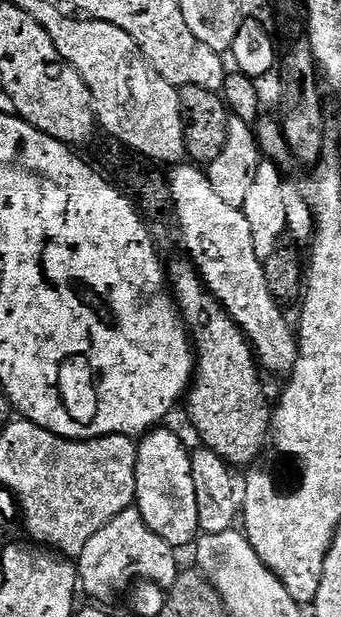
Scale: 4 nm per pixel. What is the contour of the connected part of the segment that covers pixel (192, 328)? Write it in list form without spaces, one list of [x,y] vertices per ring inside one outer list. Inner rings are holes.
[[[184,261],[184,263],[174,264],[173,267],[169,266],[166,271],[166,278],[170,284],[171,290],[174,292],[174,302],[176,306],[180,308],[180,317],[184,321],[184,326],[188,328],[188,333],[194,348],[194,354],[196,356],[194,378],[186,392],[186,404],[188,403],[188,415],[192,418],[192,427],[200,434],[199,442],[203,444],[203,446],[209,447],[211,451],[221,455],[225,463],[231,465],[233,468],[239,469],[239,467],[244,467],[247,463],[252,463],[259,457],[260,450],[263,449],[264,443],[266,447],[266,440],[269,438],[270,428],[272,426],[273,412],[270,410],[270,403],[268,407],[268,399],[264,396],[264,387],[260,384],[260,375],[262,376],[262,371],[258,366],[258,359],[254,354],[254,348],[252,344],[248,342],[247,337],[244,335],[243,331],[241,331],[235,320],[227,314],[221,304],[217,302],[215,296],[208,291],[208,288],[206,288],[205,283],[201,279],[200,273],[191,262]]]

